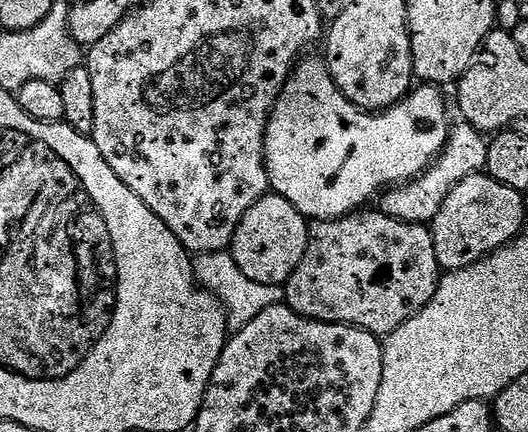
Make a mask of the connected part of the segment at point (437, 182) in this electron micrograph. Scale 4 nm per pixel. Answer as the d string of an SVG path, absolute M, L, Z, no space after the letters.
M461 120L458 123L458 126L456 123L450 129L449 139L443 152L424 174L396 188L386 189L380 195L379 209L382 214L391 216L400 222L432 224L435 216L439 216L447 196L451 196L454 188L472 174L480 174L488 167L490 139L482 131L475 129L470 122Z

